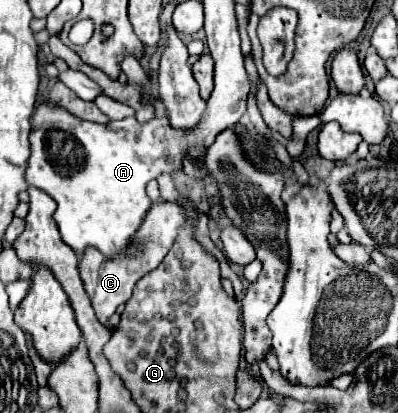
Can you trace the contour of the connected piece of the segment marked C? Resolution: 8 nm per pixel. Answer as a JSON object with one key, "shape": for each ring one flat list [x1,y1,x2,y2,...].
{"shape":[[164,202,164,204,154,204,144,218,140,230,136,232,132,244,124,254,120,254,116,260,106,260,98,250,88,248,82,258,80,258,80,276,84,280,84,288,92,300,92,308,96,312,96,318,102,326,112,330,110,326,110,316,116,312,116,308,132,296,132,290,136,282,150,270,154,270,162,258,168,254,168,250,174,244,174,238,178,234,178,228,184,224,184,210,176,206,176,202]]}

